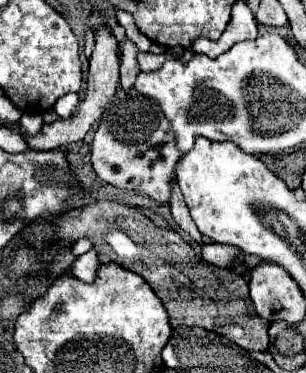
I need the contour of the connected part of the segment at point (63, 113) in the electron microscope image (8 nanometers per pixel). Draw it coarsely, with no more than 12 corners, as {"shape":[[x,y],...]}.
{"shape":[[63,94],[53,108],[69,118],[79,102],[77,94]]}

